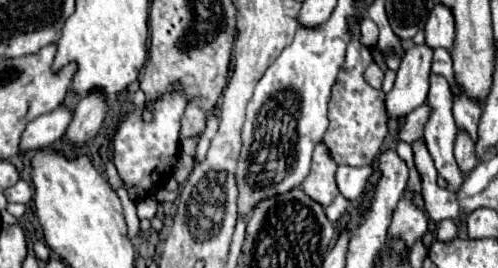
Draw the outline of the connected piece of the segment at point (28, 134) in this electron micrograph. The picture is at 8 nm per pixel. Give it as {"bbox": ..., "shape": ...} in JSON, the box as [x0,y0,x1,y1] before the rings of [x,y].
{"bbox":[19,106,73,152],"shape":[[[59,106],[57,110],[31,120],[31,124],[27,124],[27,128],[23,130],[19,150],[21,152],[41,150],[41,148],[47,148],[49,144],[53,144],[55,140],[61,140],[61,136],[65,134],[65,130],[71,122],[71,116],[73,114],[69,108]]]}

